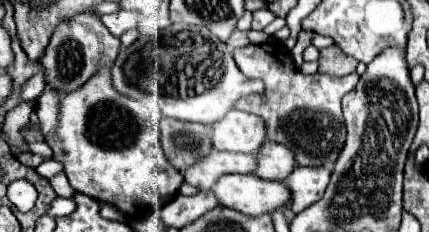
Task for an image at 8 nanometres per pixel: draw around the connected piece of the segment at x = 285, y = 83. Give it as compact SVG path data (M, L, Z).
M270 41L262 45L248 43L232 51L236 65L248 77L262 79L266 85L266 95L250 95L236 103L236 109L254 113L266 121L268 139L286 145L298 165L328 165L336 163L344 141L346 125L342 117L342 97L350 93L358 83L358 73L344 77L314 73L304 75L296 69L288 47L282 41Z

